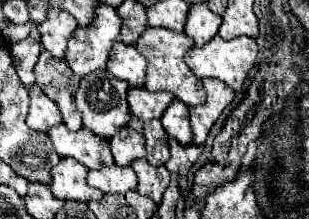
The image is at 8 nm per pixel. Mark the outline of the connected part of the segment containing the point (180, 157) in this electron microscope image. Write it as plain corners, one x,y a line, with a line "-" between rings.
169,138
169,148
171,148
171,158
167,160
167,170
169,172
175,172
179,174
181,178
181,188
185,190
185,184
187,184
187,172
189,168
195,164
195,160
199,158
201,154
201,146
195,146
195,144
187,144
187,146
181,146
175,138

